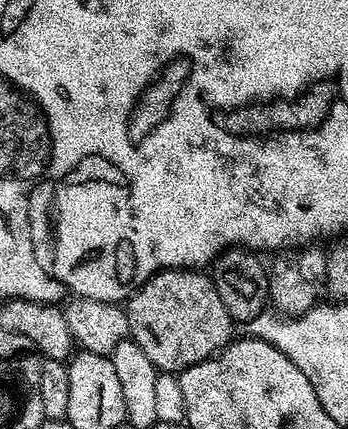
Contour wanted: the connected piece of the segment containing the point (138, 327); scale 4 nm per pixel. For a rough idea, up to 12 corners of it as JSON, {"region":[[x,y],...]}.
{"region":[[165,269],[125,302],[164,374],[222,353],[233,322],[203,271]]}

